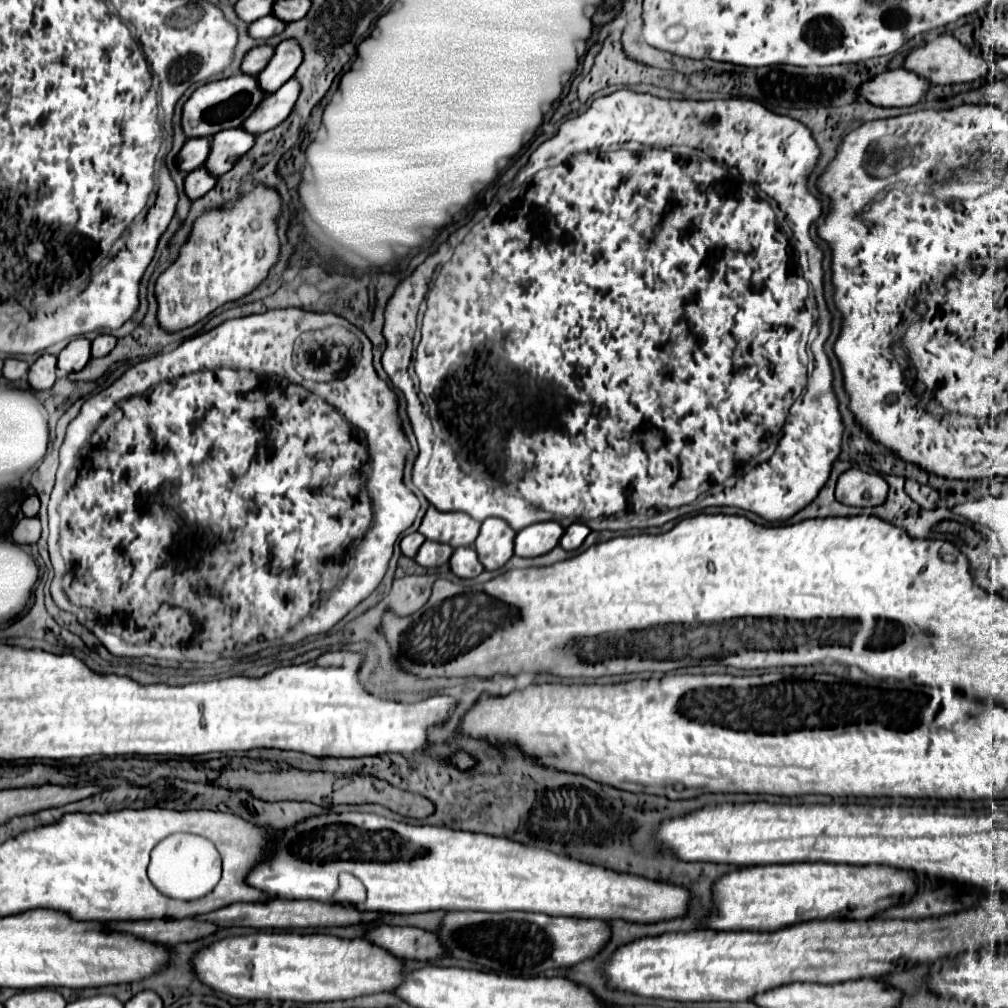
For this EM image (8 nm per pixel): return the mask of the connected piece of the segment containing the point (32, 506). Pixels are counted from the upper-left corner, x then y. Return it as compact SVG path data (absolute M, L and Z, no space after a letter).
M28 496L28 498L22 502L22 512L24 512L24 516L36 516L36 514L38 514L38 508L40 508L38 496Z

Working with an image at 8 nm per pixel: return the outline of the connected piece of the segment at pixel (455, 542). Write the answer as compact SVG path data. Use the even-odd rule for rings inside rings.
M434 506L428 508L418 528L418 532L426 536L426 540L450 544L452 548L472 546L478 536L478 530L480 530L480 522L476 522L468 514L440 512Z

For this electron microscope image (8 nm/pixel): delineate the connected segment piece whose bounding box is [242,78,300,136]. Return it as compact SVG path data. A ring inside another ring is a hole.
M290 78L282 88L278 88L274 94L266 94L262 104L252 112L250 118L242 122L242 128L254 136L276 128L282 120L286 120L288 112L294 108L294 100L298 98L298 82Z

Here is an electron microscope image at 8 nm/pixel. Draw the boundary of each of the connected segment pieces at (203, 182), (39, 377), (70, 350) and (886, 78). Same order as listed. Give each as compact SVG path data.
M198 168L184 178L184 194L190 200L196 200L204 196L204 192L214 188L214 184L216 184L216 178L212 178L204 168Z
M42 354L28 372L28 382L36 390L46 390L52 388L56 382L56 356L52 354Z
M78 338L72 340L60 354L58 354L58 370L62 374L70 374L70 372L78 372L86 366L86 362L90 360L90 340L86 338Z
M886 70L858 88L858 96L878 106L912 106L930 88L928 80L908 70Z

